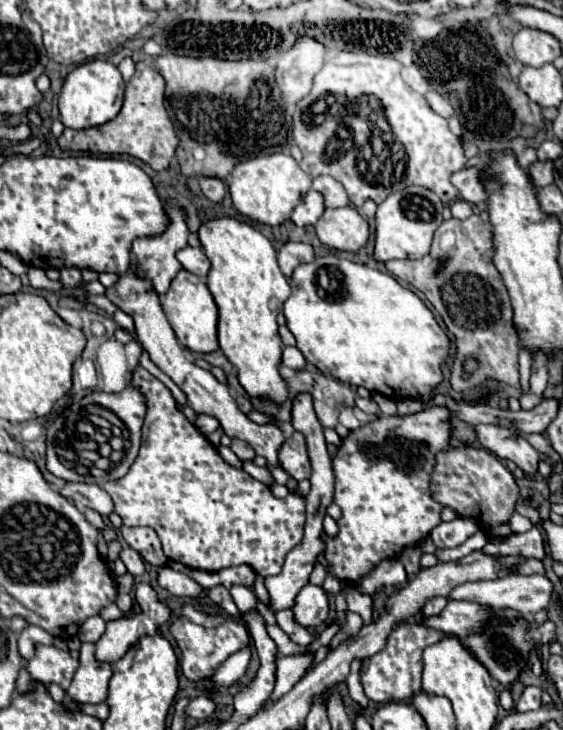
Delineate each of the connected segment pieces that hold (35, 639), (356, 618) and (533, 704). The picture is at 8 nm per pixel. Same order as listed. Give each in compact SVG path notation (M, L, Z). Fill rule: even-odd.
M27 626L21 630L19 634L19 654L21 658L29 660L35 656L35 646L37 644L45 644L49 646L53 642L53 638L39 626Z
M349 612L347 614L347 618L345 618L345 622L339 626L339 630L337 630L337 634L333 636L331 642L329 643L330 650L334 650L341 642L345 642L349 636L353 636L353 634L357 634L357 630L363 626L363 622L361 622L361 616L359 614L355 614L355 612Z
M527 686L515 706L517 712L529 712L529 710L537 710L541 706L541 694L543 690L539 686Z

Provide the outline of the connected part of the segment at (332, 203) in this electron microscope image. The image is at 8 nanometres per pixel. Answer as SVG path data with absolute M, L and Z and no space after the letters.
M317 176L313 178L313 190L323 194L327 208L341 208L349 206L349 198L345 194L345 188L331 176Z

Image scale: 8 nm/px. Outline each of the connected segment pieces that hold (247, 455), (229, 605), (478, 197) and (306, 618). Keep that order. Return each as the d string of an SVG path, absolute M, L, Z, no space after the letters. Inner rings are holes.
M233 438L233 442L231 442L231 450L233 450L243 462L255 458L255 450L253 450L245 440L237 440L237 438Z
M215 586L215 588L211 588L211 590L209 590L209 600L211 600L215 606L219 606L225 614L229 614L229 616L239 616L239 610L237 610L237 606L235 606L235 602L233 602L233 598L231 598L231 594L229 594L229 590L227 590L225 586Z
M481 166L455 172L451 176L451 184L459 190L459 196L465 202L471 204L485 202L485 190L481 190Z
M307 584L297 596L293 614L295 620L305 628L325 626L325 622L329 620L329 596L323 590L323 586Z

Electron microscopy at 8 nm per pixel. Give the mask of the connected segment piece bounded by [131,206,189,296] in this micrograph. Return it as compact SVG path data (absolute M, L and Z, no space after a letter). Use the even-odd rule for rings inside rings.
M167 206L167 216L169 216L169 228L161 234L161 236L151 236L151 238L137 238L133 240L133 248L131 248L131 254L133 254L133 268L135 268L135 274L139 278L147 278L153 292L157 296L163 296L167 290L169 290L169 284L173 280L173 276L181 270L181 264L179 260L175 258L175 254L187 246L187 224L185 224L185 214L183 210L179 208L173 208L173 206Z

